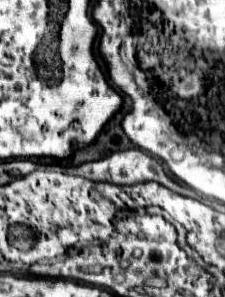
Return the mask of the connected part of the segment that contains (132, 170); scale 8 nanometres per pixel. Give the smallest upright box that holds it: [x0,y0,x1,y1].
[73,149,185,195]

